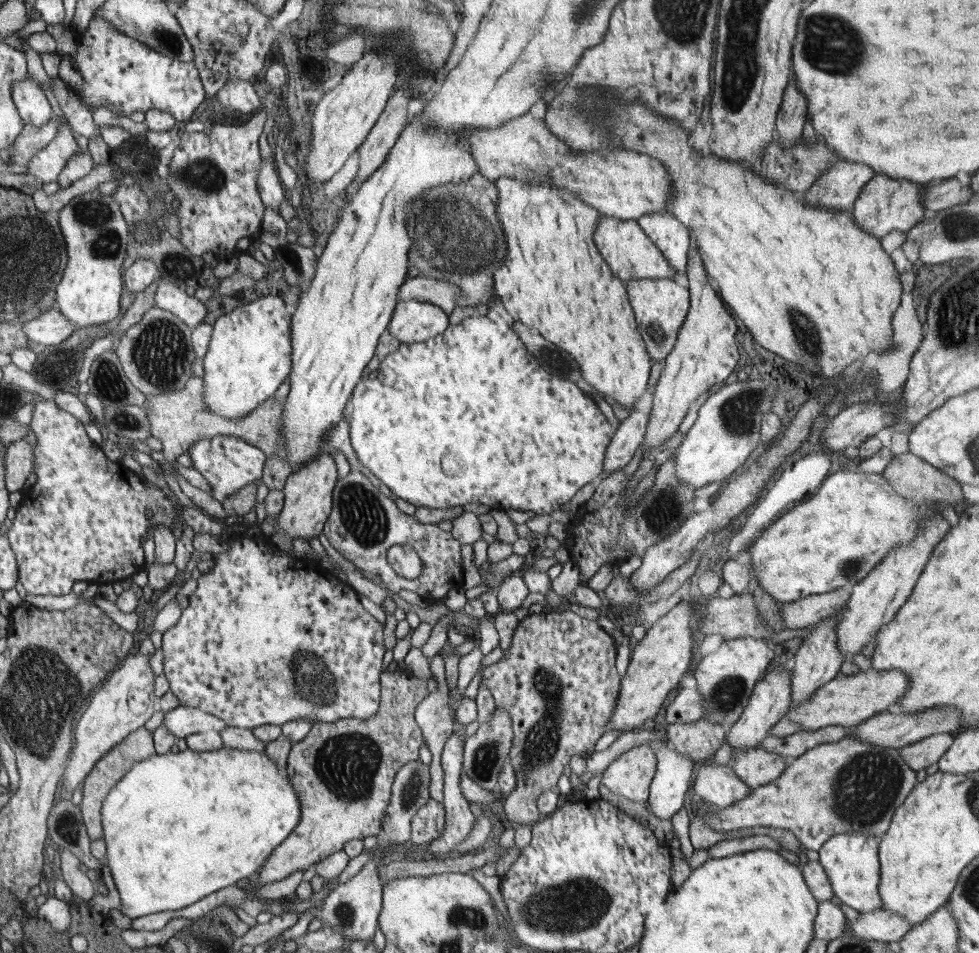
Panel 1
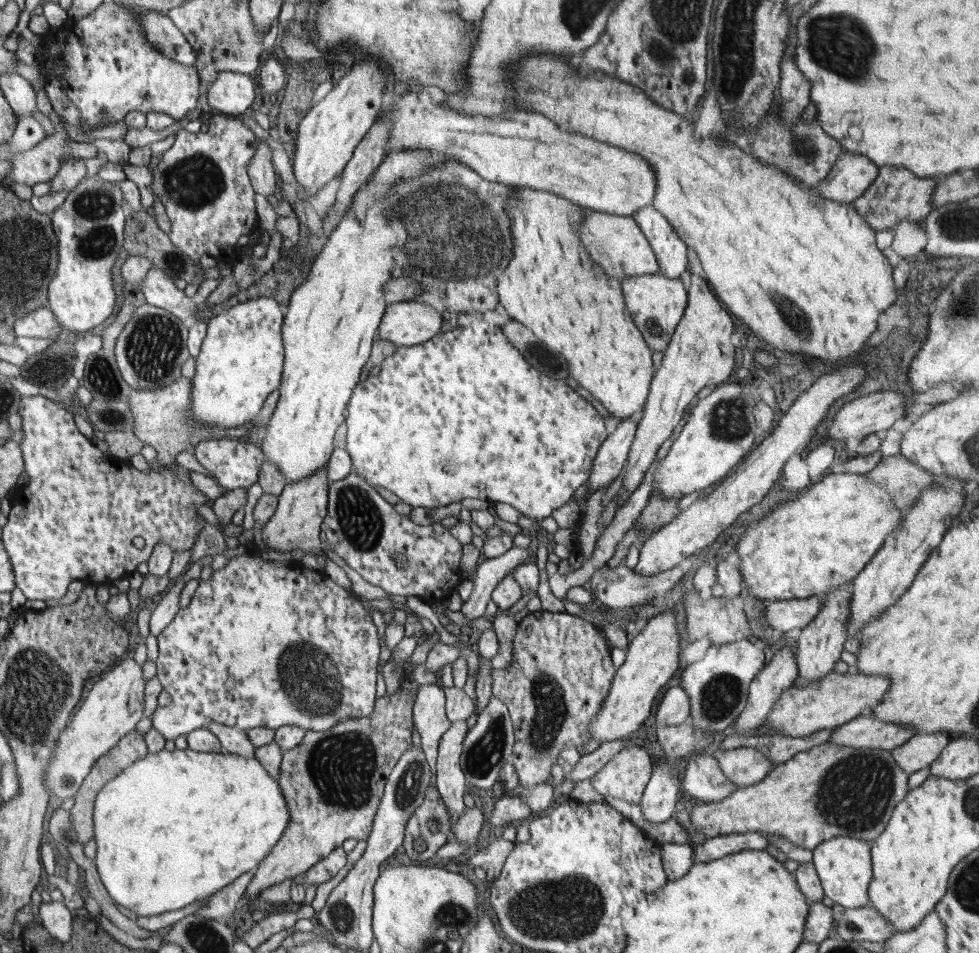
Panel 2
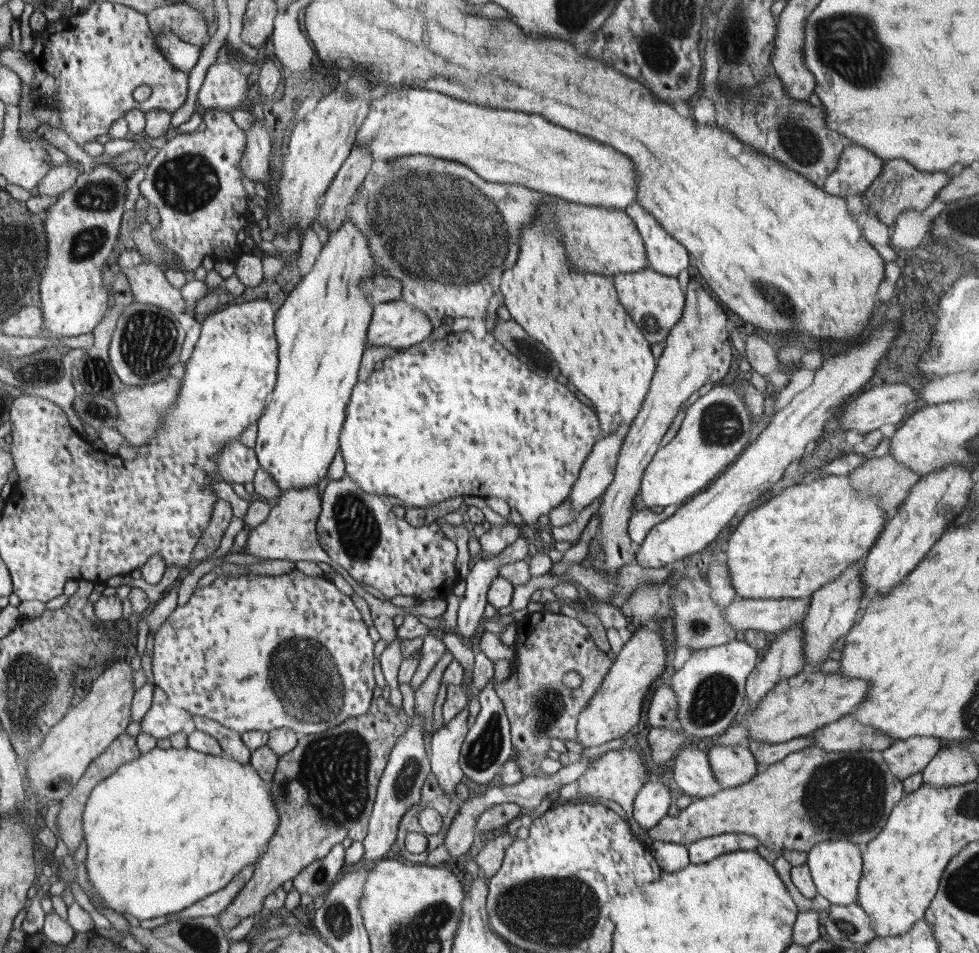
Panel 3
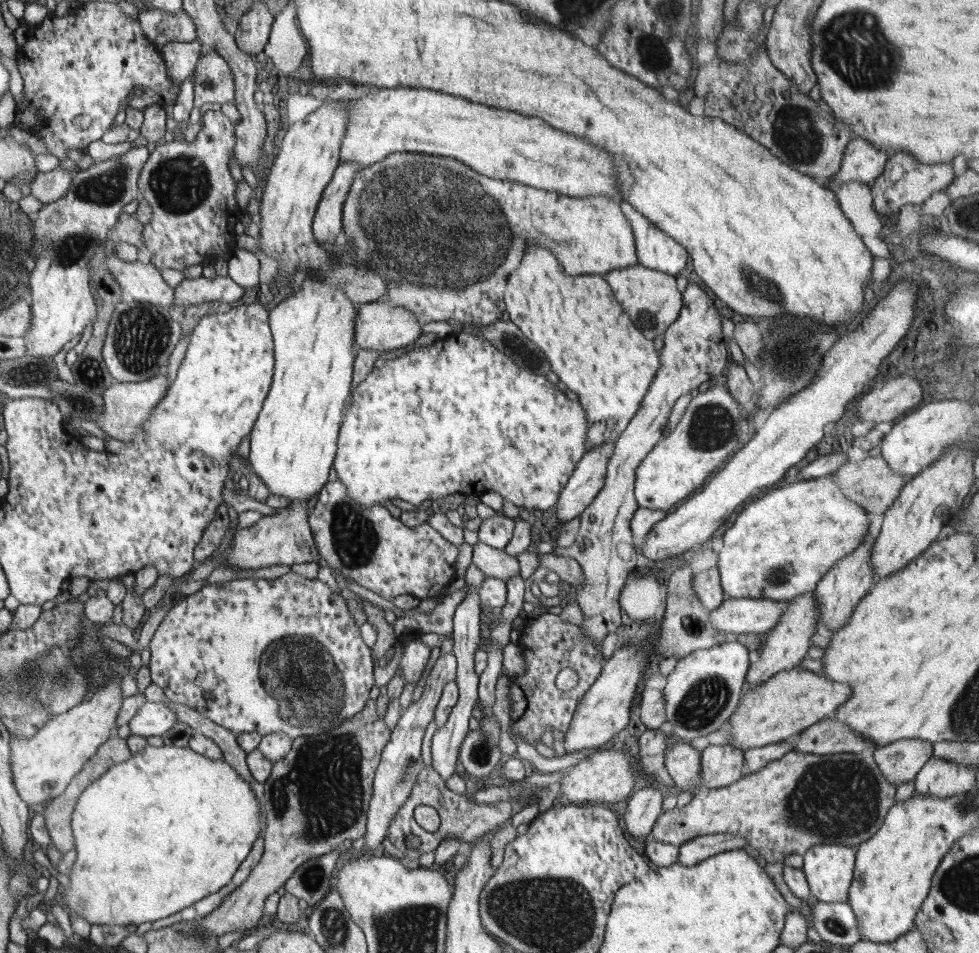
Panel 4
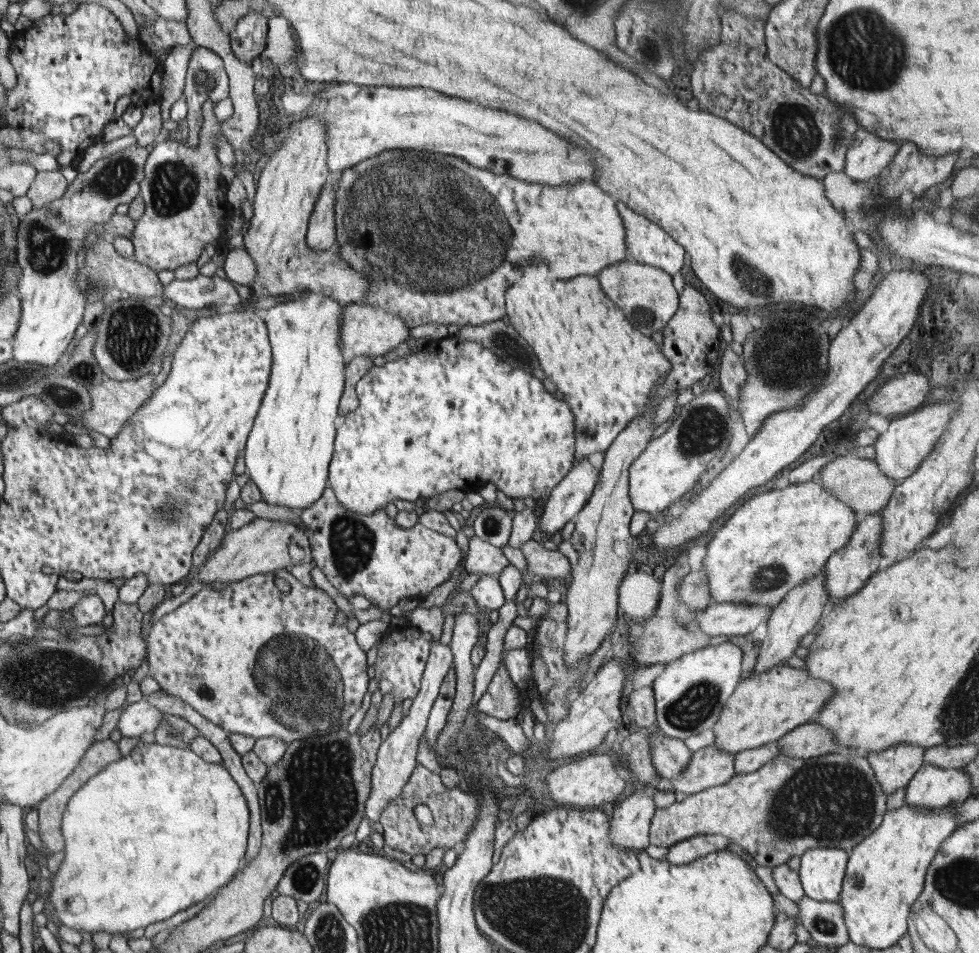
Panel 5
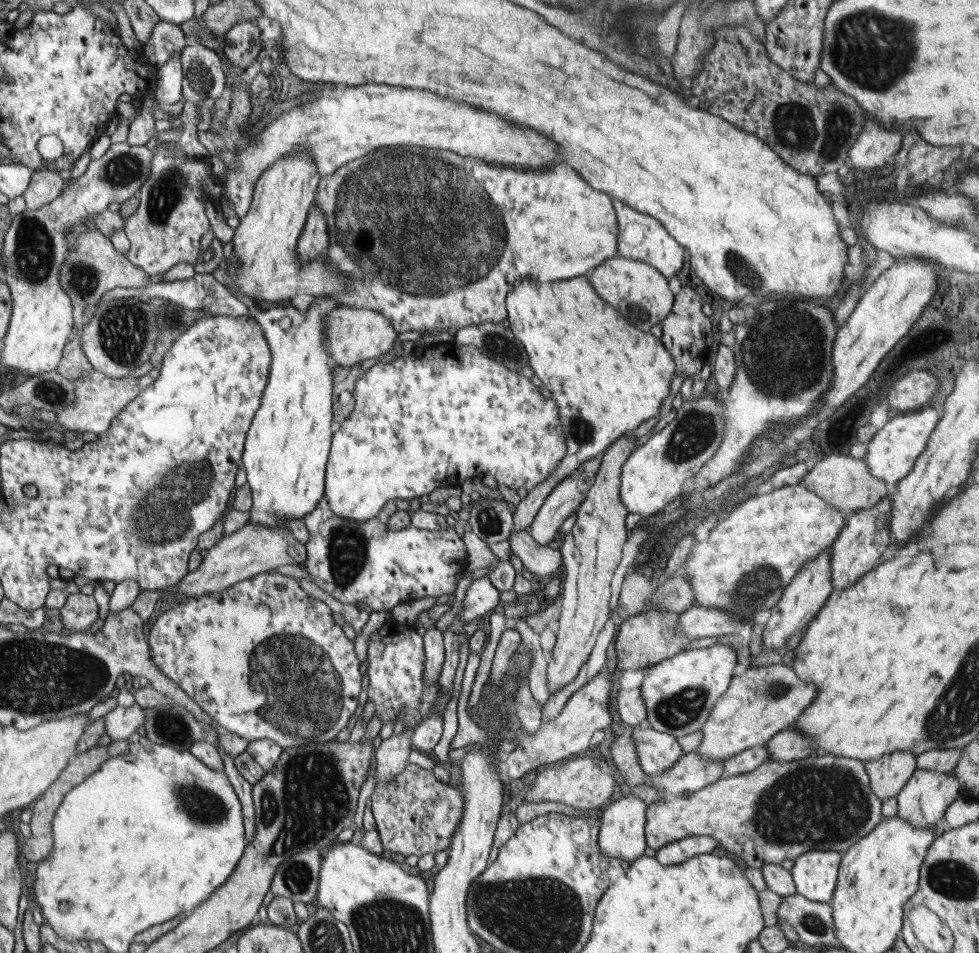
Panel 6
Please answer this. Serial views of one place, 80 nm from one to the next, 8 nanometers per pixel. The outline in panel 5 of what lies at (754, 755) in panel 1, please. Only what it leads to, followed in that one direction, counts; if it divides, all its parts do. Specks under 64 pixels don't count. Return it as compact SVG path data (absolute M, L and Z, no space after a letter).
M709 745L693 752L689 765L678 777L664 784L672 792L693 795L714 786L726 784L735 775L735 754Z

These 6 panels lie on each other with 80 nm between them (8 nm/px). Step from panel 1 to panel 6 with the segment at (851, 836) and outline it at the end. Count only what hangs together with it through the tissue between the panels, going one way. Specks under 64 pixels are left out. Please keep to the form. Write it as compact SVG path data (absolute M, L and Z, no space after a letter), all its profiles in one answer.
M815 850L795 859L791 870L797 894L808 900L829 903L832 900L843 853Z

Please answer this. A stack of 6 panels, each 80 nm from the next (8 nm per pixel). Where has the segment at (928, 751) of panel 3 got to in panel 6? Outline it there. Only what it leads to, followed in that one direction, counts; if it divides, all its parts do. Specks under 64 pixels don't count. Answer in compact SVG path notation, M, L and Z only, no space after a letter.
M894 751L876 760L864 762L870 786L881 801L897 796L917 769L917 756L911 752Z

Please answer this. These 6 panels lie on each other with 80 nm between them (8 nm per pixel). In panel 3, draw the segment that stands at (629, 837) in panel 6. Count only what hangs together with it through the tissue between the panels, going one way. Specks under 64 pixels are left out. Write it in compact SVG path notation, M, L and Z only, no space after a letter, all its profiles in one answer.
M668 776L657 782L648 781L636 795L632 816L633 819L648 830L658 824L672 804L672 782Z

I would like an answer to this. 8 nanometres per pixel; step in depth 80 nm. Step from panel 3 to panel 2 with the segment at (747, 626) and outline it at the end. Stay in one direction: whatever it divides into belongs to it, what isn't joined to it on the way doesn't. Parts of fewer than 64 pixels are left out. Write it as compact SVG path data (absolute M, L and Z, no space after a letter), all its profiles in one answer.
M823 594L804 599L765 602L766 620L778 635L794 628L802 629L821 611Z

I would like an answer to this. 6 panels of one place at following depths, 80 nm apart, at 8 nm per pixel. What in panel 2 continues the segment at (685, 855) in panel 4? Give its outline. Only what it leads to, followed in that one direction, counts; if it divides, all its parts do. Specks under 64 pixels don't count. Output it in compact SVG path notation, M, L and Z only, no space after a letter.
M732 833L707 838L693 849L695 862L718 860L740 851L766 850L770 840L760 833Z

